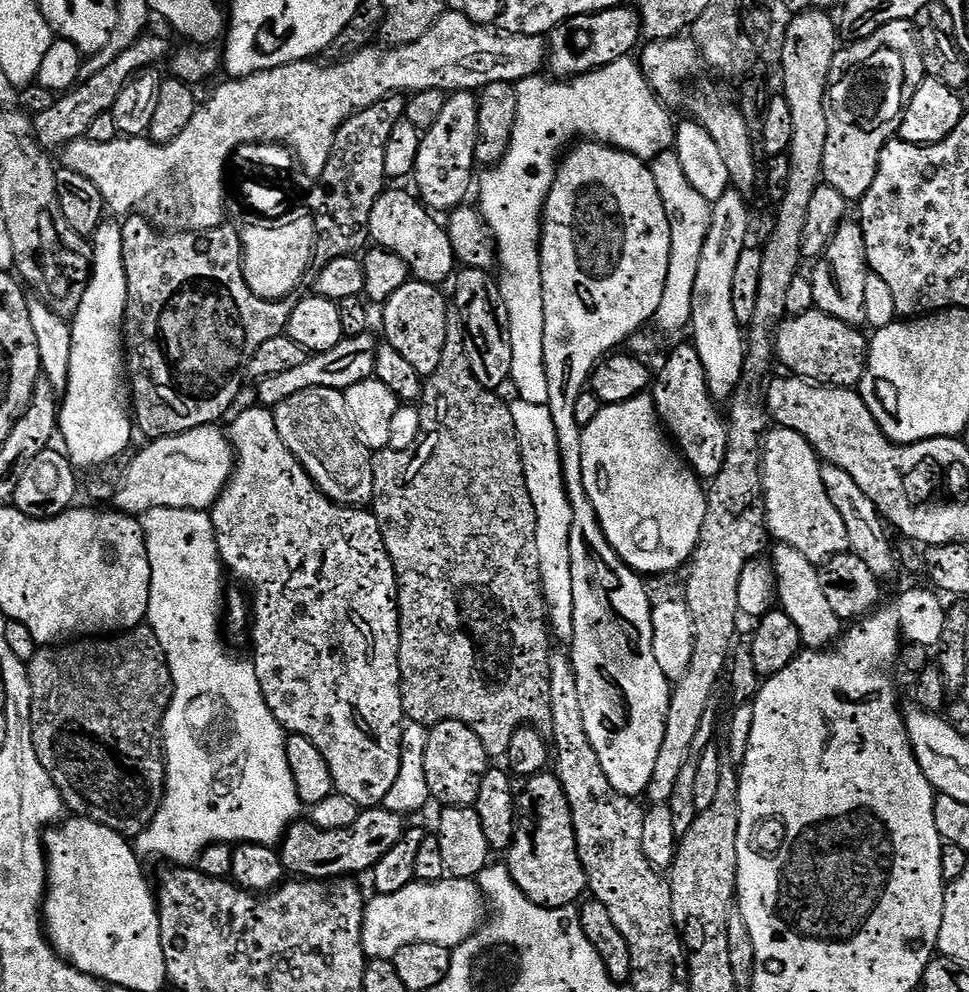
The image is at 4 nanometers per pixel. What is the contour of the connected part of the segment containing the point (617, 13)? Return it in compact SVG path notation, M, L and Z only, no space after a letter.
M635 7L607 8L585 16L575 16L547 33L546 68L556 78L581 76L602 66L610 66L610 62L618 62L624 56L632 56L641 44L640 14Z

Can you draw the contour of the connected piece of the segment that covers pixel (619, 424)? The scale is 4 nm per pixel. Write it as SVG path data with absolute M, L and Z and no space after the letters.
M651 395L635 396L630 398L630 402L605 404L601 407L598 418L594 418L594 422L590 422L590 426L582 429L582 480L586 482L586 494L598 514L600 525L610 546L618 554L618 558L622 558L622 562L626 562L626 566L630 566L635 572L648 577L660 576L663 572L676 572L680 567L681 571L691 561L696 552L698 538L702 534L702 522L706 522L706 506L708 505L706 488L701 477L688 467L679 451L674 447L664 425L660 423L660 416L656 413L656 403L652 401Z

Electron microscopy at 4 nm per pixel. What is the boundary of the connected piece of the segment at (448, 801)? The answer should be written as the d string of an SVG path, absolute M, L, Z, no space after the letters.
M444 720L431 725L426 742L426 786L428 795L437 805L467 808L475 805L478 788L490 767L490 757L478 734L457 720Z

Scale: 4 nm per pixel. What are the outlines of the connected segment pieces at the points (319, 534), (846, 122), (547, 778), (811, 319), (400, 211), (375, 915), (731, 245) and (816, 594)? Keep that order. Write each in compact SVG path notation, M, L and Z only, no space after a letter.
M263 406L255 407L248 408L245 412L237 411L231 417L232 429L229 427L226 435L232 441L232 450L236 455L234 471L228 487L212 505L210 515L223 567L227 571L229 568L242 583L253 584L252 592L256 595L256 604L254 600L254 619L250 624L250 637L252 636L252 652L256 655L254 663L258 682L262 686L266 706L270 706L274 718L285 733L310 738L310 742L318 746L322 758L326 758L326 766L330 766L333 789L339 795L350 798L350 802L357 804L361 810L379 808L383 805L386 794L390 794L390 786L398 782L402 734L406 723L400 693L400 607L396 605L396 571L384 545L382 530L376 521L375 512L363 507L349 508L346 504L334 503L314 483L308 471L298 462L298 458L294 458L286 442L282 442L275 415Z
M899 20L882 26L870 38L853 40L841 47L834 58L834 66L828 79L828 137L824 155L823 179L849 202L858 202L874 186L874 174L878 174L878 162L888 141L899 133L900 120L910 98L926 79L920 41L916 38L913 21Z
M548 770L527 777L523 784L524 789L519 789L516 798L516 833L506 853L510 878L514 878L518 890L538 906L566 908L575 905L589 887L578 854L572 807L566 798L566 790L559 776Z
M813 310L785 319L780 325L776 334L776 356L789 368L793 377L801 380L807 380L813 384L821 386L831 386L834 388L855 389L861 378L864 377L864 371L868 368L868 346L870 343L867 335L863 336L861 329L854 324L847 324L833 316L827 316L825 312Z
M389 187L374 202L373 212L369 218L368 234L371 243L377 248L385 248L394 254L398 254L398 258L402 258L402 262L406 262L409 273L415 279L426 282L427 284L443 285L443 280L451 281L453 279L454 273L458 268L458 261L454 254L454 246L448 237L448 229L441 221L440 224L436 221L439 219L429 209L425 208L423 203L411 191L409 191L410 193L403 192L400 188L403 187Z
M445 878L432 884L413 882L389 896L373 895L364 905L362 946L368 960L391 960L402 946L434 942L449 950L475 934L486 920L486 897L476 880Z
M729 190L722 199L715 201L712 210L712 225L706 242L702 246L702 262L698 262L698 278L694 278L694 302L692 303L692 323L690 325L690 343L698 350L702 358L702 370L706 370L706 382L717 402L731 401L744 373L744 354L746 351L746 332L734 314L734 269L738 266L738 257L746 246L748 236L748 204L743 195Z
M777 543L776 549L770 553L770 559L775 565L779 607L798 626L801 645L811 651L821 651L831 647L842 634L842 621L829 605L819 581L820 569L811 564L806 554L798 554L794 546Z

